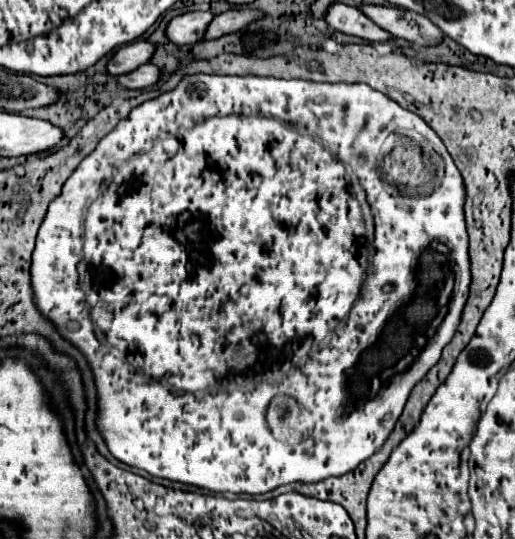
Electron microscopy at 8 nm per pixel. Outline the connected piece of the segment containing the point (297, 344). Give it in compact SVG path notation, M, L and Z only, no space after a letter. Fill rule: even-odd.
M188 74L174 90L146 100L144 104L136 106L126 118L122 118L118 126L98 142L96 150L80 162L74 174L64 182L62 192L50 202L48 214L38 232L30 266L36 310L40 310L40 314L44 314L44 318L48 318L56 326L64 340L78 346L78 350L86 356L88 366L94 374L98 394L96 426L116 460L132 468L146 470L156 478L192 484L210 492L254 496L292 482L316 484L354 470L360 462L382 448L404 410L404 402L408 400L412 386L416 386L416 382L420 382L420 378L424 378L424 374L428 374L428 370L440 360L444 346L452 340L452 334L456 334L460 314L468 300L468 286L472 282L468 262L468 232L464 222L464 198L466 194L462 174L456 168L452 156L448 156L448 150L440 136L424 122L424 118L410 110L404 110L398 102L392 102L392 98L380 94L378 90L372 90L368 84L280 80L274 76L256 74ZM396 128L420 132L436 146L436 152L440 152L440 156L444 158L446 176L440 188L436 188L432 194L412 198L390 194L380 182L378 168L372 166L372 162L376 162L386 136ZM344 162L364 162L364 166L350 168ZM352 170L358 174L362 186L366 186L368 204L374 214L376 256L372 262L370 256L374 252L364 236L366 220L362 216L360 202L350 190ZM80 264L86 266L86 274L78 272ZM376 290L382 290L384 294L378 296L374 294ZM198 392L206 392L206 396L196 398ZM276 394L288 394L310 412L314 428L308 440L290 446L272 436L270 428L266 426L266 408Z

